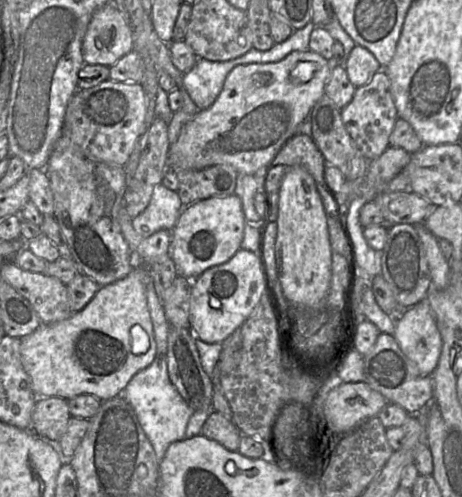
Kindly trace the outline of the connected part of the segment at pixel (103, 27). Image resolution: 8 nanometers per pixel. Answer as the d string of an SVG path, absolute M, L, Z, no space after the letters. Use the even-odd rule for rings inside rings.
M113 3L98 8L92 15L82 41L85 64L112 67L133 50L133 30Z

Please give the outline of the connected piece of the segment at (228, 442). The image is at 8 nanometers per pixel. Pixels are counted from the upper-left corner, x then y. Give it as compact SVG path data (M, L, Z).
M213 411L204 423L201 434L215 440L230 451L238 451L242 433L231 418Z

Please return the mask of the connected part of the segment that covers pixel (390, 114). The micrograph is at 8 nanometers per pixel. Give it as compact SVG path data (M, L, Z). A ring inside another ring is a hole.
M379 70L367 84L356 88L352 100L341 109L341 117L354 143L368 160L379 157L390 146L389 138L398 115L385 70Z

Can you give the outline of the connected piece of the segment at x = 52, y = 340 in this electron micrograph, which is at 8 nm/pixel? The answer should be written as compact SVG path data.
M124 200L123 205L120 207L118 211L117 218L121 227L122 234L129 245L131 253L133 254L134 267L131 270L131 272L121 280L99 287L92 300L81 311L73 313L73 315L68 319L53 324L41 323L41 325L30 335L20 338L21 363L24 371L30 377L32 390L37 397L59 397L67 401L82 394L89 394L93 395L100 401L105 401L121 395L121 393L123 392L129 381L132 379L132 377L139 371L148 367L155 359L157 345L155 340L153 323L147 304L147 295L145 288L145 270L144 267L142 267L142 265L158 262L161 256L168 255L168 253L170 253L172 230L162 229L155 232L150 237L143 239L133 228L133 219L128 215L124 207Z

